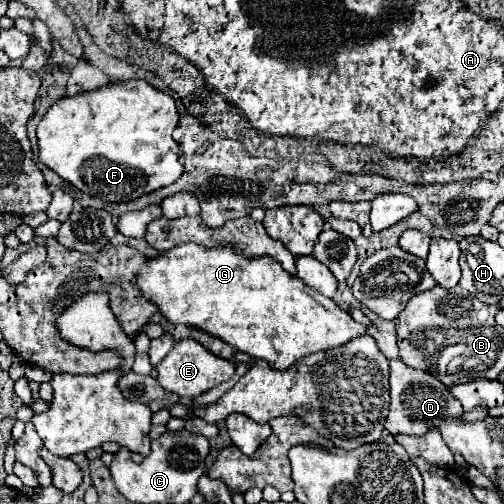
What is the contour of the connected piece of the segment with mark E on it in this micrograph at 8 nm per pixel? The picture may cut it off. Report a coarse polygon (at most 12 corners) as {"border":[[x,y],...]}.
{"border":[[182,339],[156,365],[156,379],[182,399],[228,381],[234,361]]}

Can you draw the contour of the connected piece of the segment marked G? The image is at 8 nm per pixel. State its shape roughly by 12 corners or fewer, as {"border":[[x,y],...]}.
{"border":[[176,245],[138,273],[174,325],[284,371],[366,327],[270,257]]}

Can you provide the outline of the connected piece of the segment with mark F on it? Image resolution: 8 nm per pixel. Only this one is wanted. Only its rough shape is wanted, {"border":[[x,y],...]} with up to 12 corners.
{"border":[[148,81],[62,97],[40,161],[132,201],[182,175],[176,101]]}

